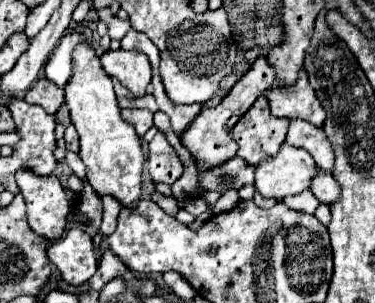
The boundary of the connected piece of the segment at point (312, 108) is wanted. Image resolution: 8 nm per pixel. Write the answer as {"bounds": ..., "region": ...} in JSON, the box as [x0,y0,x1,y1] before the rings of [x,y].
{"bounds":[267,69,325,127],"region":[[[303,69],[291,89],[287,89],[283,83],[275,83],[267,93],[267,99],[271,105],[271,113],[275,117],[305,119],[317,127],[321,127],[325,121],[325,111],[313,87],[309,85],[307,73]]]}

